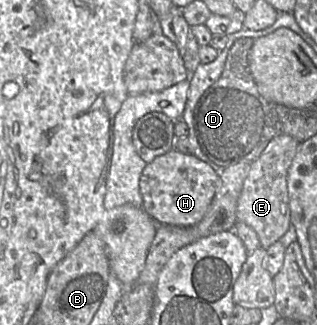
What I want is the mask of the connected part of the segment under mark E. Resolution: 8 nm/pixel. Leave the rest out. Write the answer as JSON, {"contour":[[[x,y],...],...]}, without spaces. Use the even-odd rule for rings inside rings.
{"contour":[[[291,136],[274,138],[263,153],[250,163],[237,201],[237,221],[253,228],[265,250],[279,241],[291,226],[287,177],[299,144]]]}

